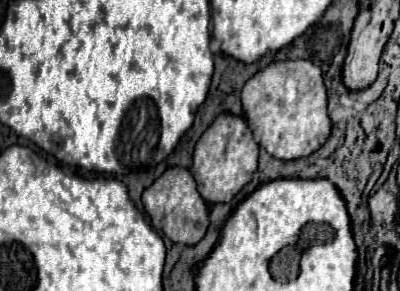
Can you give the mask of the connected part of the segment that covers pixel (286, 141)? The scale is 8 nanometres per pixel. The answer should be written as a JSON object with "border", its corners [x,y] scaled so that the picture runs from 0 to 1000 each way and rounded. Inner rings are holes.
{"border":[[[715,206],[650,241],[605,302],[605,371],[635,481],[695,550],[765,543],[830,460],[805,241],[770,206]]]}

